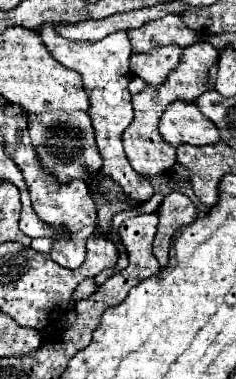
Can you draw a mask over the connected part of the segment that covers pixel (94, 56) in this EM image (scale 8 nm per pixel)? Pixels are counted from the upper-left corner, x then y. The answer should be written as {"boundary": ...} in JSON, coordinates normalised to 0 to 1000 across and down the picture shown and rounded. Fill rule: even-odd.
{"boundary":[[[191,63],[174,74],[174,100],[182,100],[182,116],[208,127],[208,137],[233,148],[233,158],[250,169],[343,195],[352,232],[377,253],[377,306],[386,306],[386,322],[403,338],[411,391],[436,417],[428,464],[487,475],[487,485],[504,485],[538,507],[538,522],[555,528],[555,538],[597,544],[606,533],[623,533],[648,517],[648,491],[614,464],[564,454],[555,433],[538,427],[521,375],[513,375],[530,338],[564,322],[555,243],[538,237],[538,222],[555,211],[555,185],[547,185],[555,116],[547,116],[538,84],[462,90],[453,100],[436,100],[419,111],[292,111],[292,106],[258,100],[250,90],[233,90],[225,74],[233,74],[233,63]]]}

